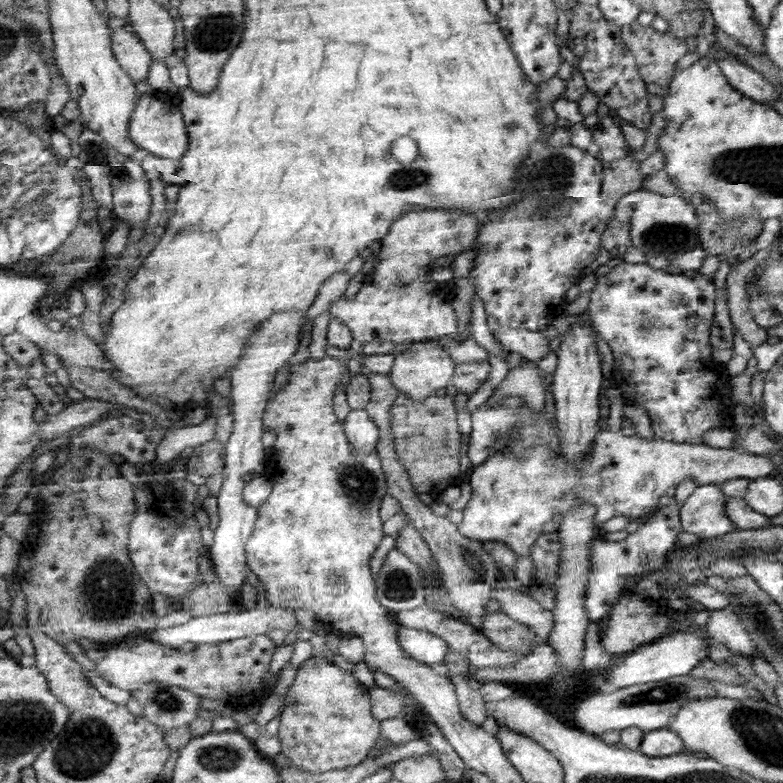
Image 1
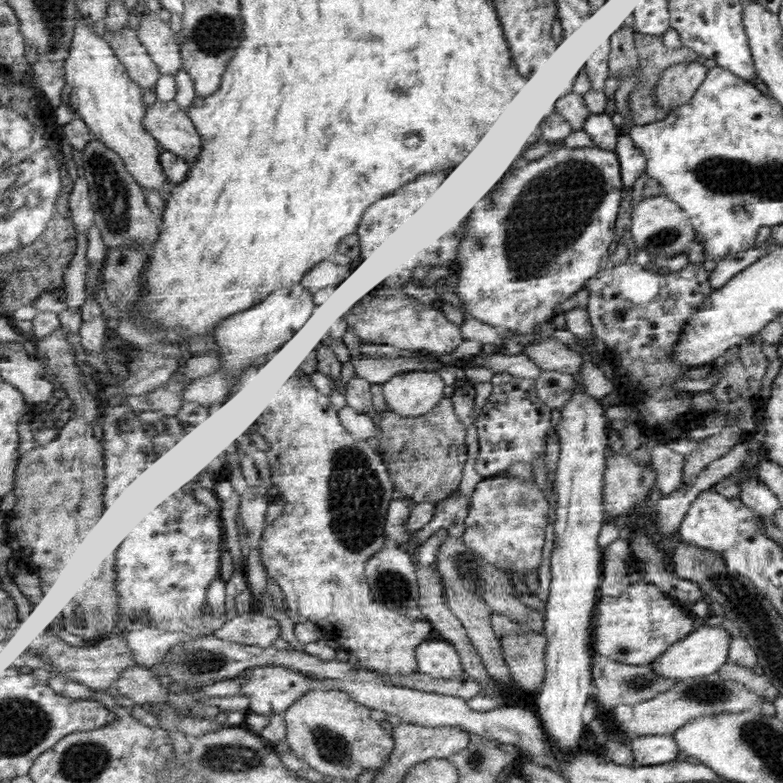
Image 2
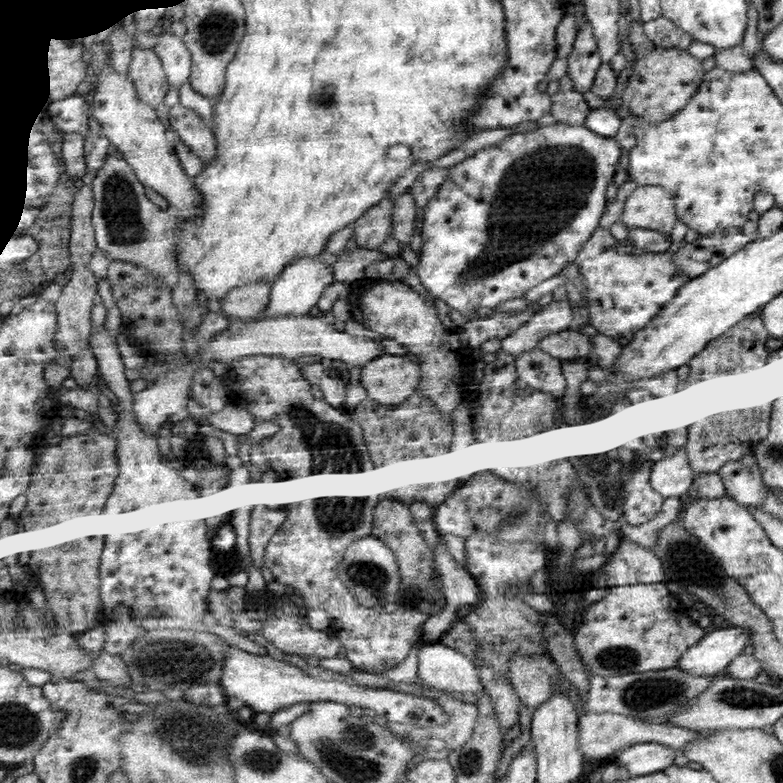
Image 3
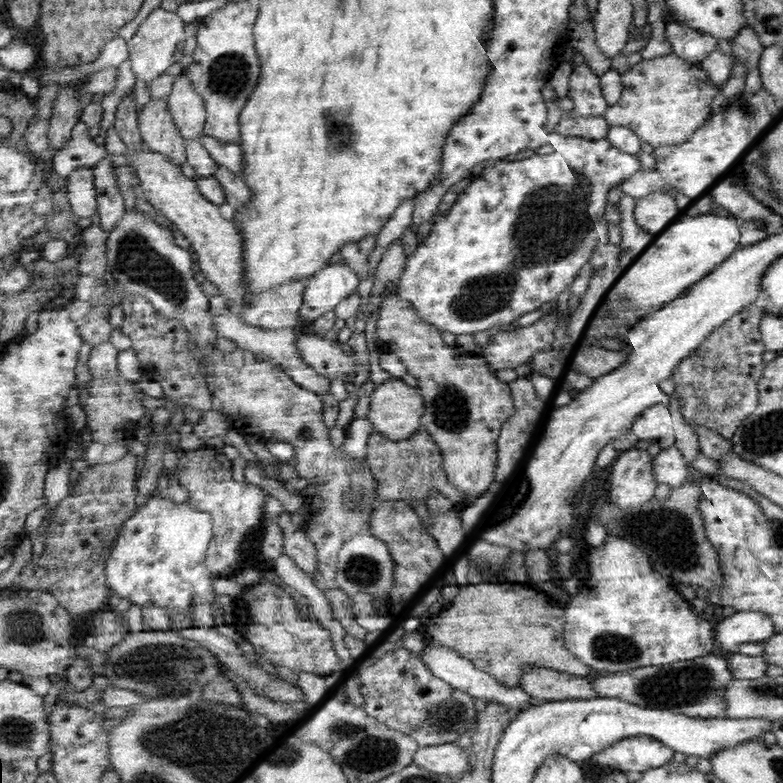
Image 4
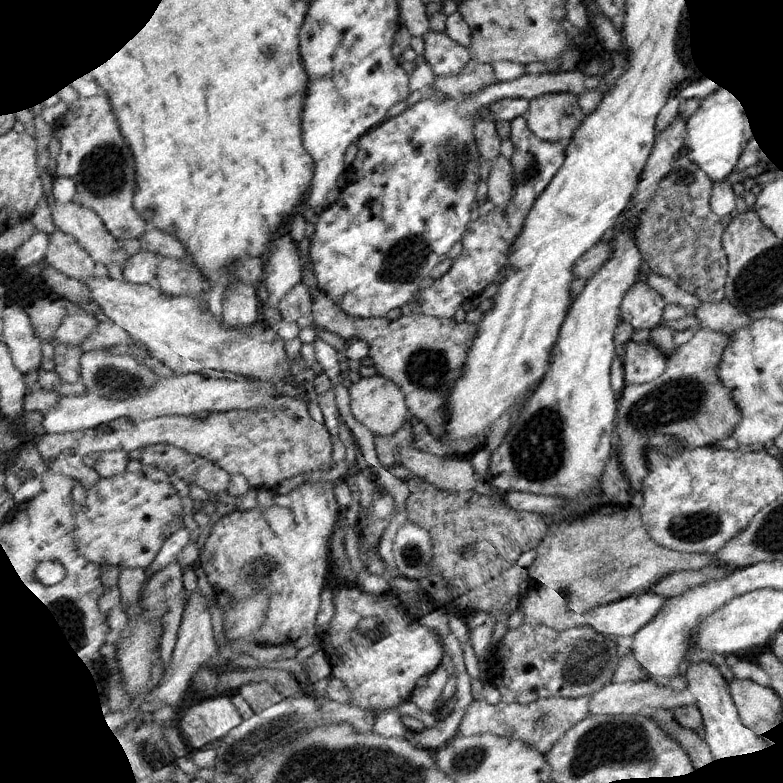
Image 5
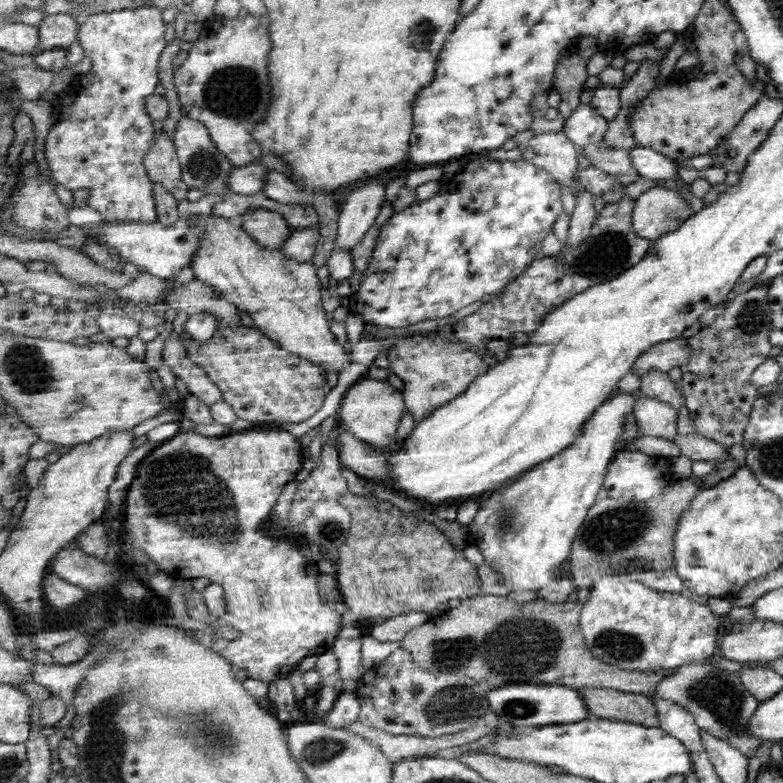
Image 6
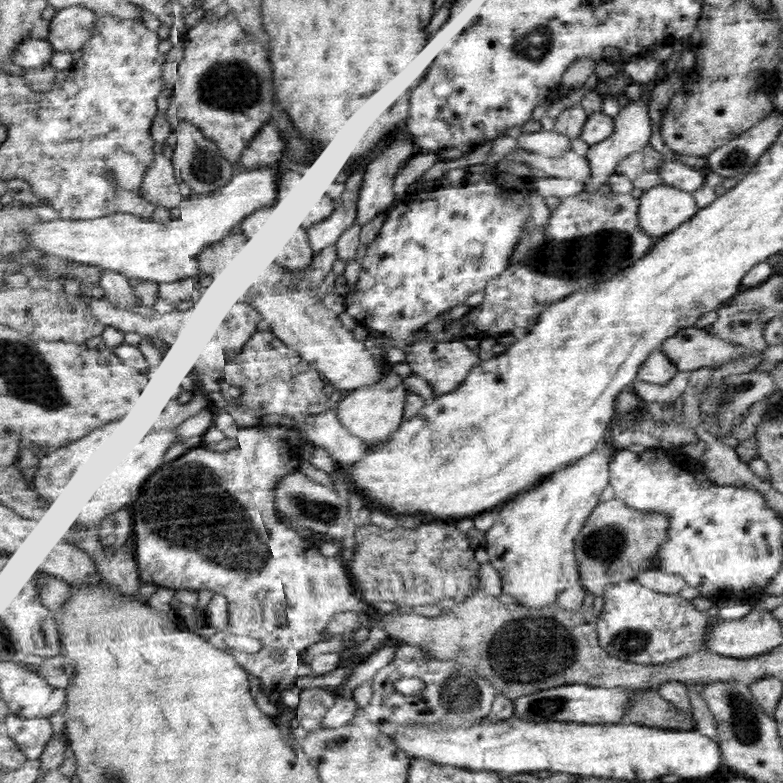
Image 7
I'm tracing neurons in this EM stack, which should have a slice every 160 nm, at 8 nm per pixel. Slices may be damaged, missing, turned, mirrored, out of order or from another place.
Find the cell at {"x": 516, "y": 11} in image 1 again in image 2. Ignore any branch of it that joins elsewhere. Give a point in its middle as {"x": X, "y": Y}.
{"x": 529, "y": 12}

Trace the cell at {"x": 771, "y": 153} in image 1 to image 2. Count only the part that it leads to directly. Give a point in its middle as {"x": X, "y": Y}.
{"x": 731, "y": 158}

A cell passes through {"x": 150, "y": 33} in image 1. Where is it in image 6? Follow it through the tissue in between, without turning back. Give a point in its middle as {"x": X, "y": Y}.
{"x": 205, "y": 167}

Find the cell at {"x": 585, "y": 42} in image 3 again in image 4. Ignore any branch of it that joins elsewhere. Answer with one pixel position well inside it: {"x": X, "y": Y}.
{"x": 586, "y": 86}

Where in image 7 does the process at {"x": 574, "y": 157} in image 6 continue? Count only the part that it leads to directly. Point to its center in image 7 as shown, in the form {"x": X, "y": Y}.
{"x": 553, "y": 144}

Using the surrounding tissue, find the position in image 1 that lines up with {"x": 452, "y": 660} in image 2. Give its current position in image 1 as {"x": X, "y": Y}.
{"x": 451, "y": 651}

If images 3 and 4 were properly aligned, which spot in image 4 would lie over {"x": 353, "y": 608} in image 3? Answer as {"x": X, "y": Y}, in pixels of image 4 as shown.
{"x": 367, "y": 616}

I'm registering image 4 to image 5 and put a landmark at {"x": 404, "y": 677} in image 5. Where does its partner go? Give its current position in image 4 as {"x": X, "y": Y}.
{"x": 296, "y": 666}

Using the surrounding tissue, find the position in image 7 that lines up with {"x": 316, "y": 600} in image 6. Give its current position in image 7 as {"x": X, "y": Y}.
{"x": 317, "y": 593}

